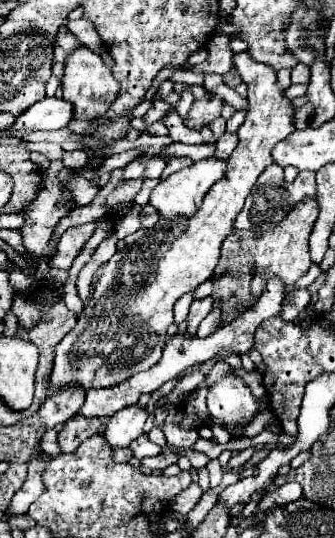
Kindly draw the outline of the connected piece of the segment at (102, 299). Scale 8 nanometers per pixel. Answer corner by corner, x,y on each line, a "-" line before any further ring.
237,53
233,65
247,85
249,109
237,131
239,145
229,157
231,169
227,177
207,191
199,211
191,219
185,217
183,221
181,217
177,223
177,219
161,217
153,229
145,231
143,239
117,251
107,261
75,329
57,345
51,391
71,383
81,385
85,391
111,387
159,361
167,341
167,327
173,323
175,301
211,277
219,261
221,243
233,231
233,221
241,213
245,197
265,167
273,163
271,149
295,131
295,109
281,97
283,89
277,87
275,71
263,63
251,61
247,53

